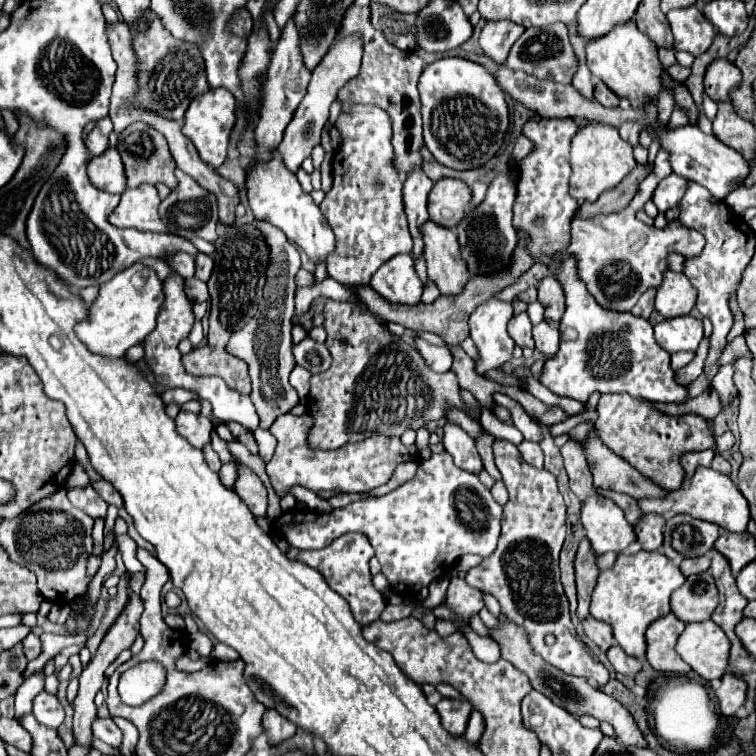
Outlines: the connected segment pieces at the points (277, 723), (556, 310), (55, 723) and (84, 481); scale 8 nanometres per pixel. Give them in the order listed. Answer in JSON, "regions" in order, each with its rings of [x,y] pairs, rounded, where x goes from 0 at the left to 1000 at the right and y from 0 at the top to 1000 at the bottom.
{"regions":[[[[353,938],[348,946],[348,964],[356,972],[356,983],[366,985],[366,983],[382,978],[393,967],[393,959],[385,959],[385,954],[380,954],[369,943],[364,943],[364,938]]],[[[721,366],[713,380],[713,398],[721,406],[721,422],[739,427],[747,409],[747,390],[739,374],[731,372],[731,366]]],[[[57,914],[44,927],[44,946],[49,948],[52,956],[75,964],[86,951],[86,938],[73,919],[65,919],[62,914]]],[[[104,612],[97,615],[97,620],[89,632],[87,642],[93,646],[97,644],[111,644],[118,642],[119,635],[116,628],[112,626],[111,620]]]]}

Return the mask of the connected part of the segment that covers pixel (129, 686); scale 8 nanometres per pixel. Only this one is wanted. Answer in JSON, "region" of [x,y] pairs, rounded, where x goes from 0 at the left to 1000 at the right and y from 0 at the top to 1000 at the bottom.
{"region":[[[194,874],[179,880],[176,885],[160,893],[157,919],[160,927],[168,933],[187,933],[202,919],[208,919],[216,906],[218,906],[218,885],[205,874]]]}

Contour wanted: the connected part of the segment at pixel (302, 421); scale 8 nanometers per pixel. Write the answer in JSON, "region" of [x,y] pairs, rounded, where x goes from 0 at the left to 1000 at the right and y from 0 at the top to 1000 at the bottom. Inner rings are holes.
{"region":[[[380,546],[366,552],[364,560],[356,565],[356,570],[366,578],[369,589],[366,589],[364,602],[352,614],[352,624],[358,642],[364,644],[366,655],[372,655],[372,657],[380,655],[388,642],[406,644],[430,660],[454,655],[454,652],[491,649],[496,644],[509,642],[517,634],[517,628],[528,612],[536,612],[544,604],[552,607],[552,602],[554,602],[549,589],[544,597],[530,586],[528,578],[509,578],[509,575],[496,575],[478,586],[459,586],[451,594],[435,597],[413,594],[406,585],[413,562],[414,554],[409,546],[397,550]]]}

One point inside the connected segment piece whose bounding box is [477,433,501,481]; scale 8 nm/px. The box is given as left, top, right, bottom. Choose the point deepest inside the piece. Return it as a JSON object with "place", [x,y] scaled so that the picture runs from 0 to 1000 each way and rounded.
{"place":[642,586]}

